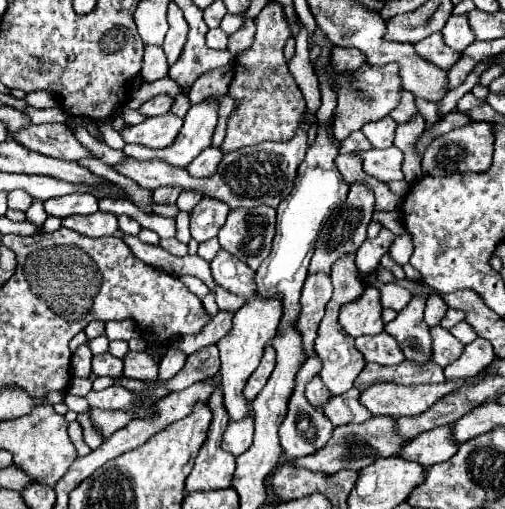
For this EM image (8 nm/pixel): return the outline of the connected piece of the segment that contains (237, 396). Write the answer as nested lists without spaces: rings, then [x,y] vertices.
[[[251,296],[233,316],[233,328],[231,332],[217,342],[217,348],[221,352],[221,386],[223,386],[223,396],[225,396],[225,408],[229,412],[231,420],[241,420],[247,414],[251,414],[247,400],[243,396],[243,388],[249,380],[249,376],[255,372],[259,366],[259,360],[263,356],[265,346],[275,338],[277,326],[281,320],[281,296],[273,298],[263,298],[263,296]]]

